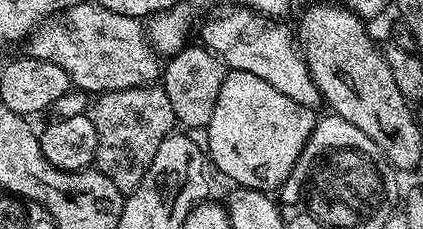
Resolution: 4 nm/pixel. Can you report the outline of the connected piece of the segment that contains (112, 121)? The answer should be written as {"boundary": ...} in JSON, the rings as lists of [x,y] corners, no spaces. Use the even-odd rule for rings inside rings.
{"boundary":[[[161,86],[129,88],[115,92],[103,92],[93,101],[88,115],[96,126],[96,158],[94,164],[124,194],[134,191],[148,174],[160,142],[175,131],[176,121],[172,114],[172,102]]]}

